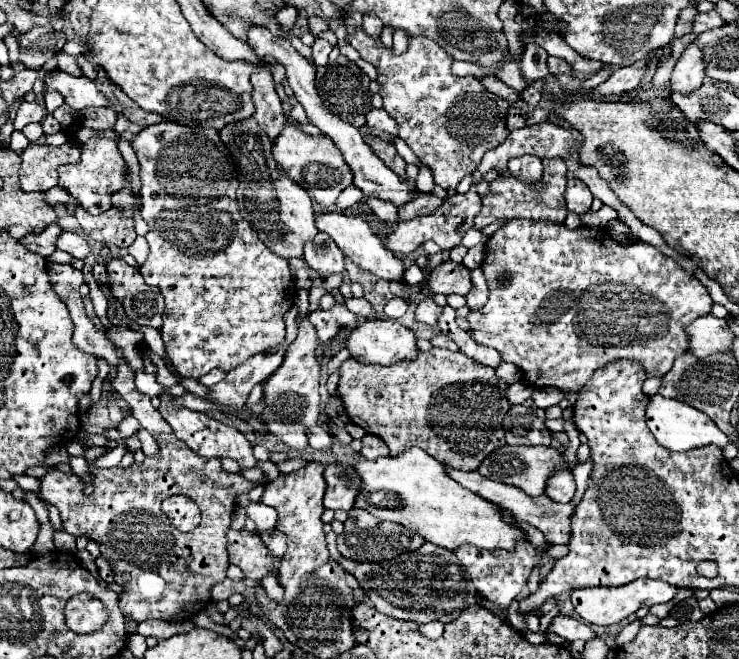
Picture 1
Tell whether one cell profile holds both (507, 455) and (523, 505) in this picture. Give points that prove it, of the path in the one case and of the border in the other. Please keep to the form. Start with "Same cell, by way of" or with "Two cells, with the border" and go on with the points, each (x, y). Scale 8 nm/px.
Two cells, with the border (478, 471), (482, 476), (491, 478), (496, 482), (517, 486), (531, 497), (541, 496), (545, 493)

